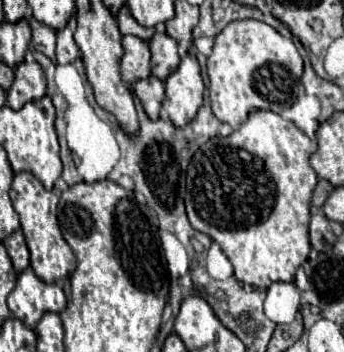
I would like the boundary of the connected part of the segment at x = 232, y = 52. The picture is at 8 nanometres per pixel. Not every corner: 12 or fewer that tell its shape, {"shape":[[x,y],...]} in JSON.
{"shape":[[255,19],[231,21],[207,57],[215,117],[293,105],[303,59]]}

